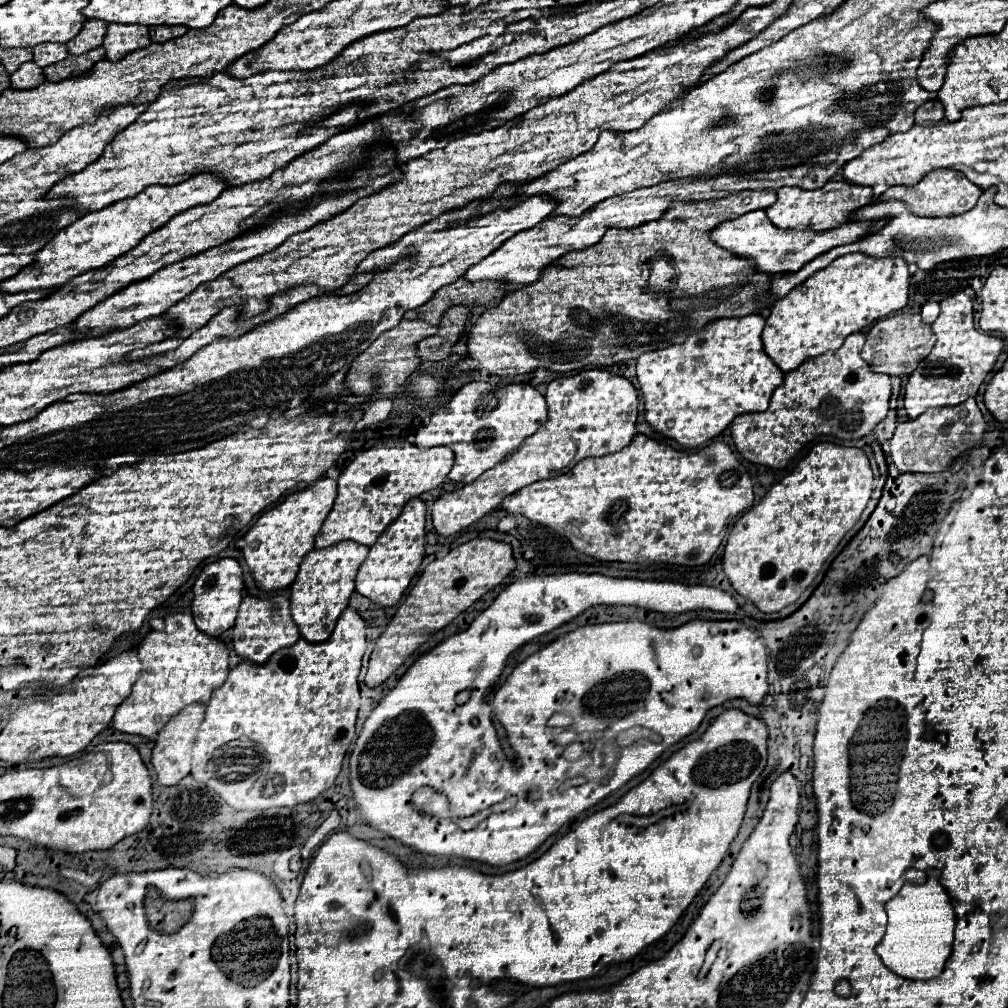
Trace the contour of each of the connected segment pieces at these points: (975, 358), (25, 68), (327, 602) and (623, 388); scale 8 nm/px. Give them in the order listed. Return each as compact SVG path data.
M956 292L940 302L940 316L932 324L932 330L938 336L938 342L930 356L918 364L906 384L904 408L910 418L924 414L928 408L958 406L964 400L976 396L980 384L994 368L1004 346L1002 338L982 334L974 328L974 306L970 296L964 292Z
M24 62L12 74L12 88L18 88L18 90L28 90L28 88L40 86L42 82L46 82L46 76L36 62Z
M340 542L328 548L310 550L302 564L300 572L290 588L290 604L292 618L308 642L326 642L334 632L338 616L348 606L348 598L354 592L354 578L368 554L368 548L358 542Z
M584 370L576 376L564 376L548 384L546 392L548 420L546 424L526 438L522 446L508 458L486 470L472 484L442 494L432 506L432 522L438 534L452 536L468 528L484 514L496 510L502 500L532 482L550 478L554 472L574 466L582 458L606 456L622 446L628 446L636 434L638 416L638 390L622 376L608 370Z

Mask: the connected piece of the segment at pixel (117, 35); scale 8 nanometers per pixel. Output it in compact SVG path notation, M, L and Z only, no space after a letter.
M110 24L108 26L108 34L104 40L104 50L106 50L106 58L116 62L122 60L126 54L138 50L138 48L146 48L150 44L150 32L148 26L142 24Z

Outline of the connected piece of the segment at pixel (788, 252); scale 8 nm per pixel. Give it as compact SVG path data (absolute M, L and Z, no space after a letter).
M754 210L754 212L742 214L736 220L720 224L714 230L712 240L718 246L722 246L722 248L726 248L738 256L752 258L760 272L792 274L792 272L798 272L804 264L812 262L816 256L828 252L830 248L856 242L870 232L878 232L884 224L886 224L886 220L878 220L872 224L870 222L850 222L850 224L842 224L838 228L830 228L830 230L822 230L822 232L816 232L810 228L808 230L780 230L774 224L770 224L764 210Z

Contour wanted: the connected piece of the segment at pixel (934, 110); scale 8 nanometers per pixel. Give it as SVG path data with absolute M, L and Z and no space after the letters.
M930 100L916 110L916 124L934 126L944 120L944 106L938 100Z

